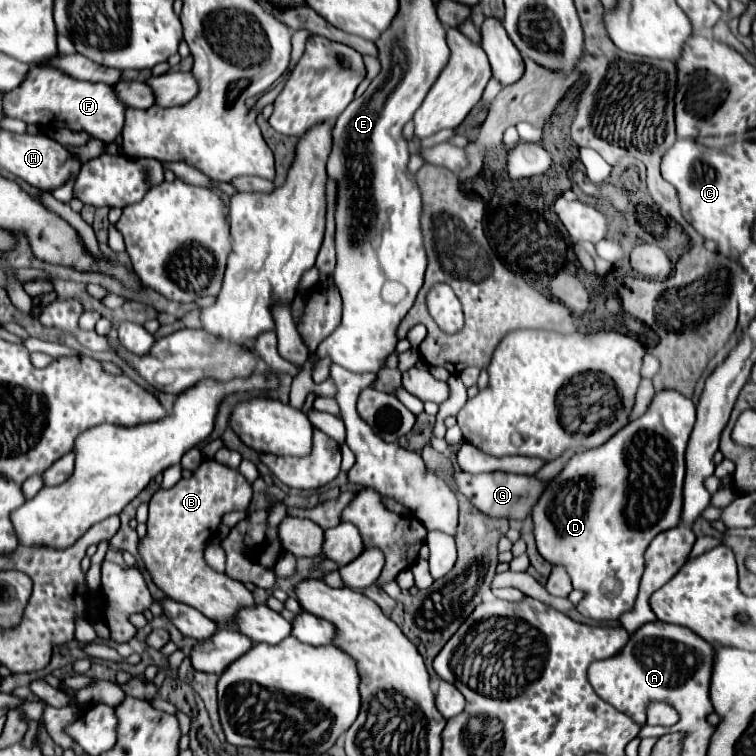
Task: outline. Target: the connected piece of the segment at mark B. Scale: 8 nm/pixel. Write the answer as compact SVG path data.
M207 459L189 479L177 481L171 489L159 489L151 497L147 535L139 541L139 553L155 585L171 599L201 611L221 627L233 627L239 611L255 607L255 599L241 581L207 567L203 561L203 549L205 541L215 535L223 515L231 511L247 511L251 499L253 485L237 469Z

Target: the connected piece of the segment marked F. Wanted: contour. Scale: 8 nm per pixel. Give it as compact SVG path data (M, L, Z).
M31 67L27 79L19 89L3 95L5 115L35 123L41 127L67 127L71 131L85 131L105 143L115 141L125 125L127 105L117 97L115 89L105 83L89 83L69 77L55 67Z

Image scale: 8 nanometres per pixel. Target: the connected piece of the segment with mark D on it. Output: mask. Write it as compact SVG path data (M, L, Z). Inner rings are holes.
M677 391L655 393L649 409L639 419L625 425L605 445L573 455L563 471L553 477L533 505L533 533L537 549L551 565L567 569L573 589L581 589L585 597L577 611L597 621L613 621L633 609L639 583L645 571L645 549L655 535L681 523L685 449L695 425L695 405Z

